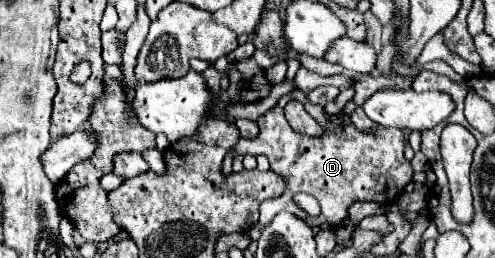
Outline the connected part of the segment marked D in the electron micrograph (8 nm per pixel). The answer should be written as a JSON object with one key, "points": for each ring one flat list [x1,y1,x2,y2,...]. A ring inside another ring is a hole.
{"points":[[299,90,289,92,283,96,275,108,271,108,267,114,263,114,259,120,259,136,245,140,239,138,235,144,235,152,239,154,265,154,269,158,271,170,281,174,287,180,287,190,277,200,267,200,261,204,261,218,251,228,249,236,251,240,259,238,259,230,271,222,271,218,281,212,299,212,299,206,295,204,293,196,299,192,307,192,317,198,321,204,321,220,313,220,307,216,309,226,321,226,321,224,333,224,339,226,347,218,347,208,355,200,371,200,379,204,391,204,411,182,413,170,411,164,405,160,405,134,399,128,379,128,377,136,359,132,351,122,349,116,343,112,337,116,331,116,331,120,325,120,325,110,317,104,309,104,307,96],[293,100,299,100,305,110,315,118,315,122,323,128,321,136,307,136,301,132,295,132,289,122,285,120,285,106]]}

